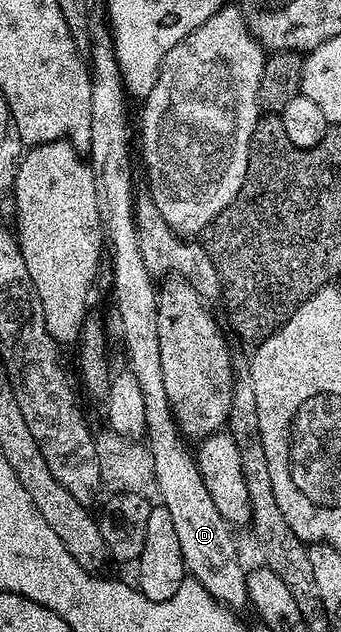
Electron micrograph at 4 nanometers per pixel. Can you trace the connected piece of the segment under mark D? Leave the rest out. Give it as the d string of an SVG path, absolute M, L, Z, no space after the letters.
M98 17L90 20L90 50L88 52L88 66L90 68L90 84L92 85L92 141L88 152L88 164L95 175L96 198L99 202L99 213L102 218L102 229L105 232L105 242L108 244L108 263L114 270L114 298L112 304L120 309L125 322L125 334L121 344L126 348L126 355L130 358L128 369L138 378L138 384L144 397L146 410L145 434L150 435L148 448L154 468L154 484L160 503L172 515L173 527L180 541L180 552L183 553L185 570L212 592L220 602L231 609L246 607L248 603L246 591L247 568L242 568L238 560L238 543L234 540L232 525L216 509L216 501L212 501L212 493L202 480L198 468L197 458L185 447L184 436L170 410L168 393L164 393L164 373L160 366L160 337L156 334L156 313L158 312L158 291L156 279L151 268L144 261L140 253L138 230L134 224L134 163L130 160L130 119L126 116L126 99L128 92L123 82L120 64L115 52L112 32L105 22Z

